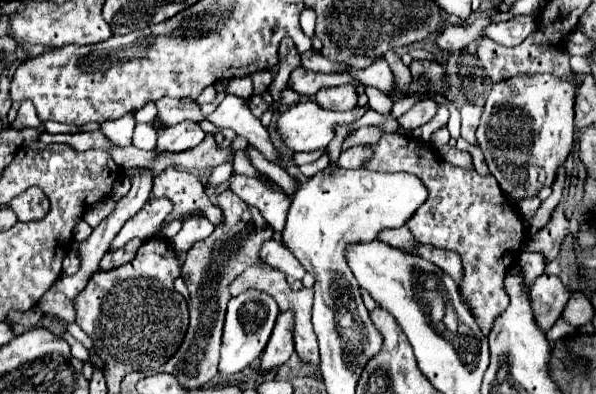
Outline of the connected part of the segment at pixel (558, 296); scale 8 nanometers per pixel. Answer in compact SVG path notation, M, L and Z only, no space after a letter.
M539 276L531 286L531 306L541 330L549 330L561 316L571 292L557 276Z

